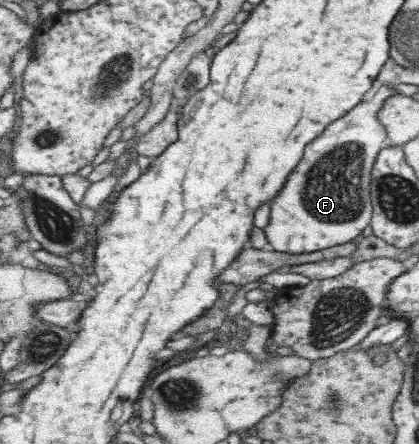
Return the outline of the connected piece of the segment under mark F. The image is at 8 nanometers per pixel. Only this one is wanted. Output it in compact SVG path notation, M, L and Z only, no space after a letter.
M383 85L378 89L378 92L368 103L362 102L353 111L349 112L346 116L342 117L342 120L334 122L330 125L330 128L326 130L316 141L314 145L310 145L310 149L306 151L306 161L302 161L302 165L298 165L298 173L294 173L294 177L290 177L290 185L286 185L286 189L280 193L278 201L274 201L274 215L272 215L272 221L270 225L265 229L267 239L269 241L270 248L276 251L284 251L284 253L314 253L314 251L320 251L333 248L334 246L342 245L342 243L349 243L352 239L356 239L368 225L370 225L370 215L372 215L372 201L370 201L370 171L372 171L372 165L376 161L377 156L380 155L380 151L387 145L388 132L386 127L381 123L381 111L385 108L385 103L394 95L400 95L394 90L394 85Z

